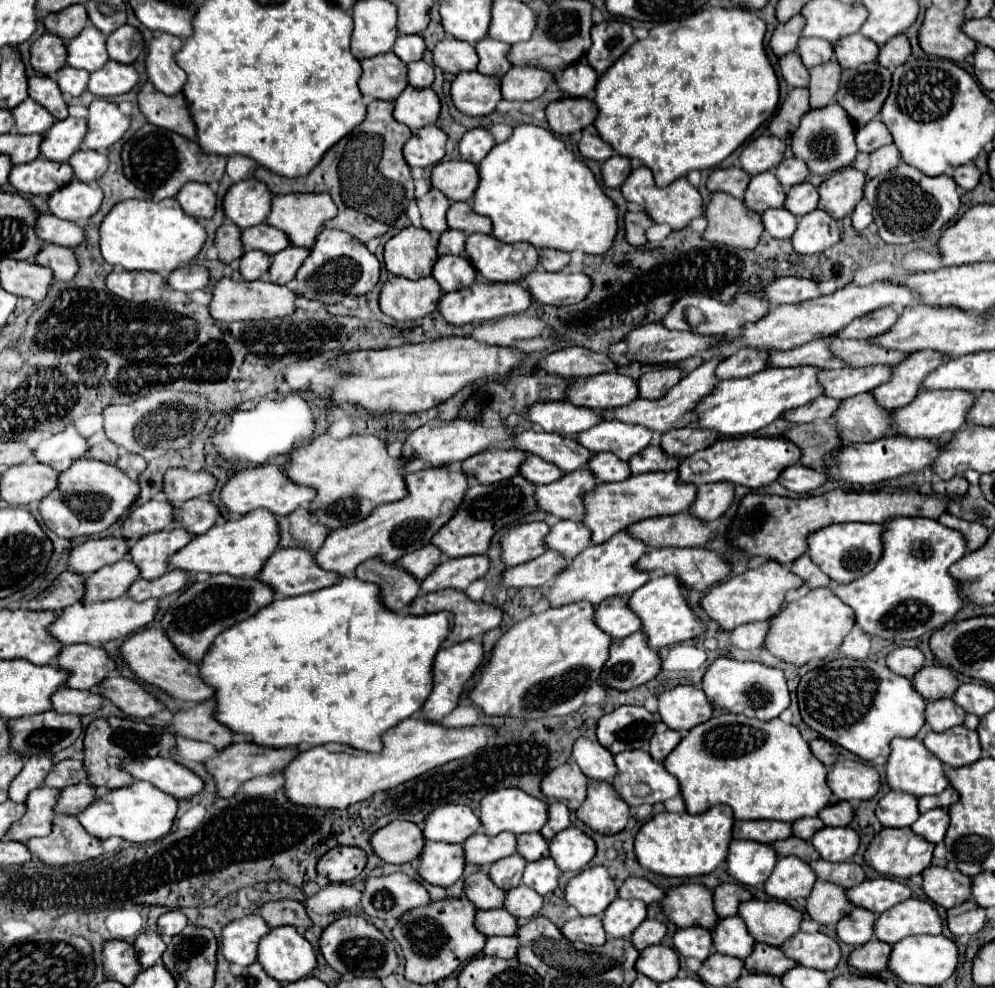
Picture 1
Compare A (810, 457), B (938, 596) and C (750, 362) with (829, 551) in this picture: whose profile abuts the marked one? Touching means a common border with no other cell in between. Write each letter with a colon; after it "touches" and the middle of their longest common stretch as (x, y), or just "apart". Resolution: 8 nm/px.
A: apart
B: touches (874, 565)
C: apart

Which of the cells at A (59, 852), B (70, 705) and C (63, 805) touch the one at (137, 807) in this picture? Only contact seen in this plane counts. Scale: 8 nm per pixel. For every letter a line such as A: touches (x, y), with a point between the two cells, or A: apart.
A: touches (86, 830)
B: apart
C: touches (89, 803)

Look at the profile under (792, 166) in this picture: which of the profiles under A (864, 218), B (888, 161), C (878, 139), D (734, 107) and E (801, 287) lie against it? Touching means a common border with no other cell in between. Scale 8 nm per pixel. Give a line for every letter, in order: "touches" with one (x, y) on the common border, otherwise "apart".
A: apart
B: apart
C: apart
D: apart
E: apart

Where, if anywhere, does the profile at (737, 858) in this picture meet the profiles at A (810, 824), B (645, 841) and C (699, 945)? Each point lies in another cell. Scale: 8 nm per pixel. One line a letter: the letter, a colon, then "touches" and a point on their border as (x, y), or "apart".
A: apart
B: touches (728, 851)
C: apart

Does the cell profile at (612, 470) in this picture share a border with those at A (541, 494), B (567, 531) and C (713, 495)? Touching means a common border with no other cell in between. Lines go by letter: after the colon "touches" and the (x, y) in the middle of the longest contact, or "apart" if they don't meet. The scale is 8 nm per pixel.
A: touches (591, 472)
B: apart
C: apart

